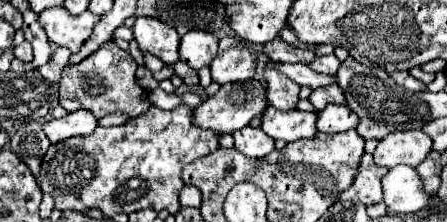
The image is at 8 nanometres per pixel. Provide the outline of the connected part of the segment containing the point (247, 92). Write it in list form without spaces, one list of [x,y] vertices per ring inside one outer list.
[[[246,80],[242,84],[224,84],[220,90],[206,98],[200,106],[192,112],[192,124],[204,130],[214,130],[216,134],[232,134],[234,130],[240,130],[250,124],[250,120],[258,114],[262,114],[268,108],[266,100],[266,86],[256,80]]]

